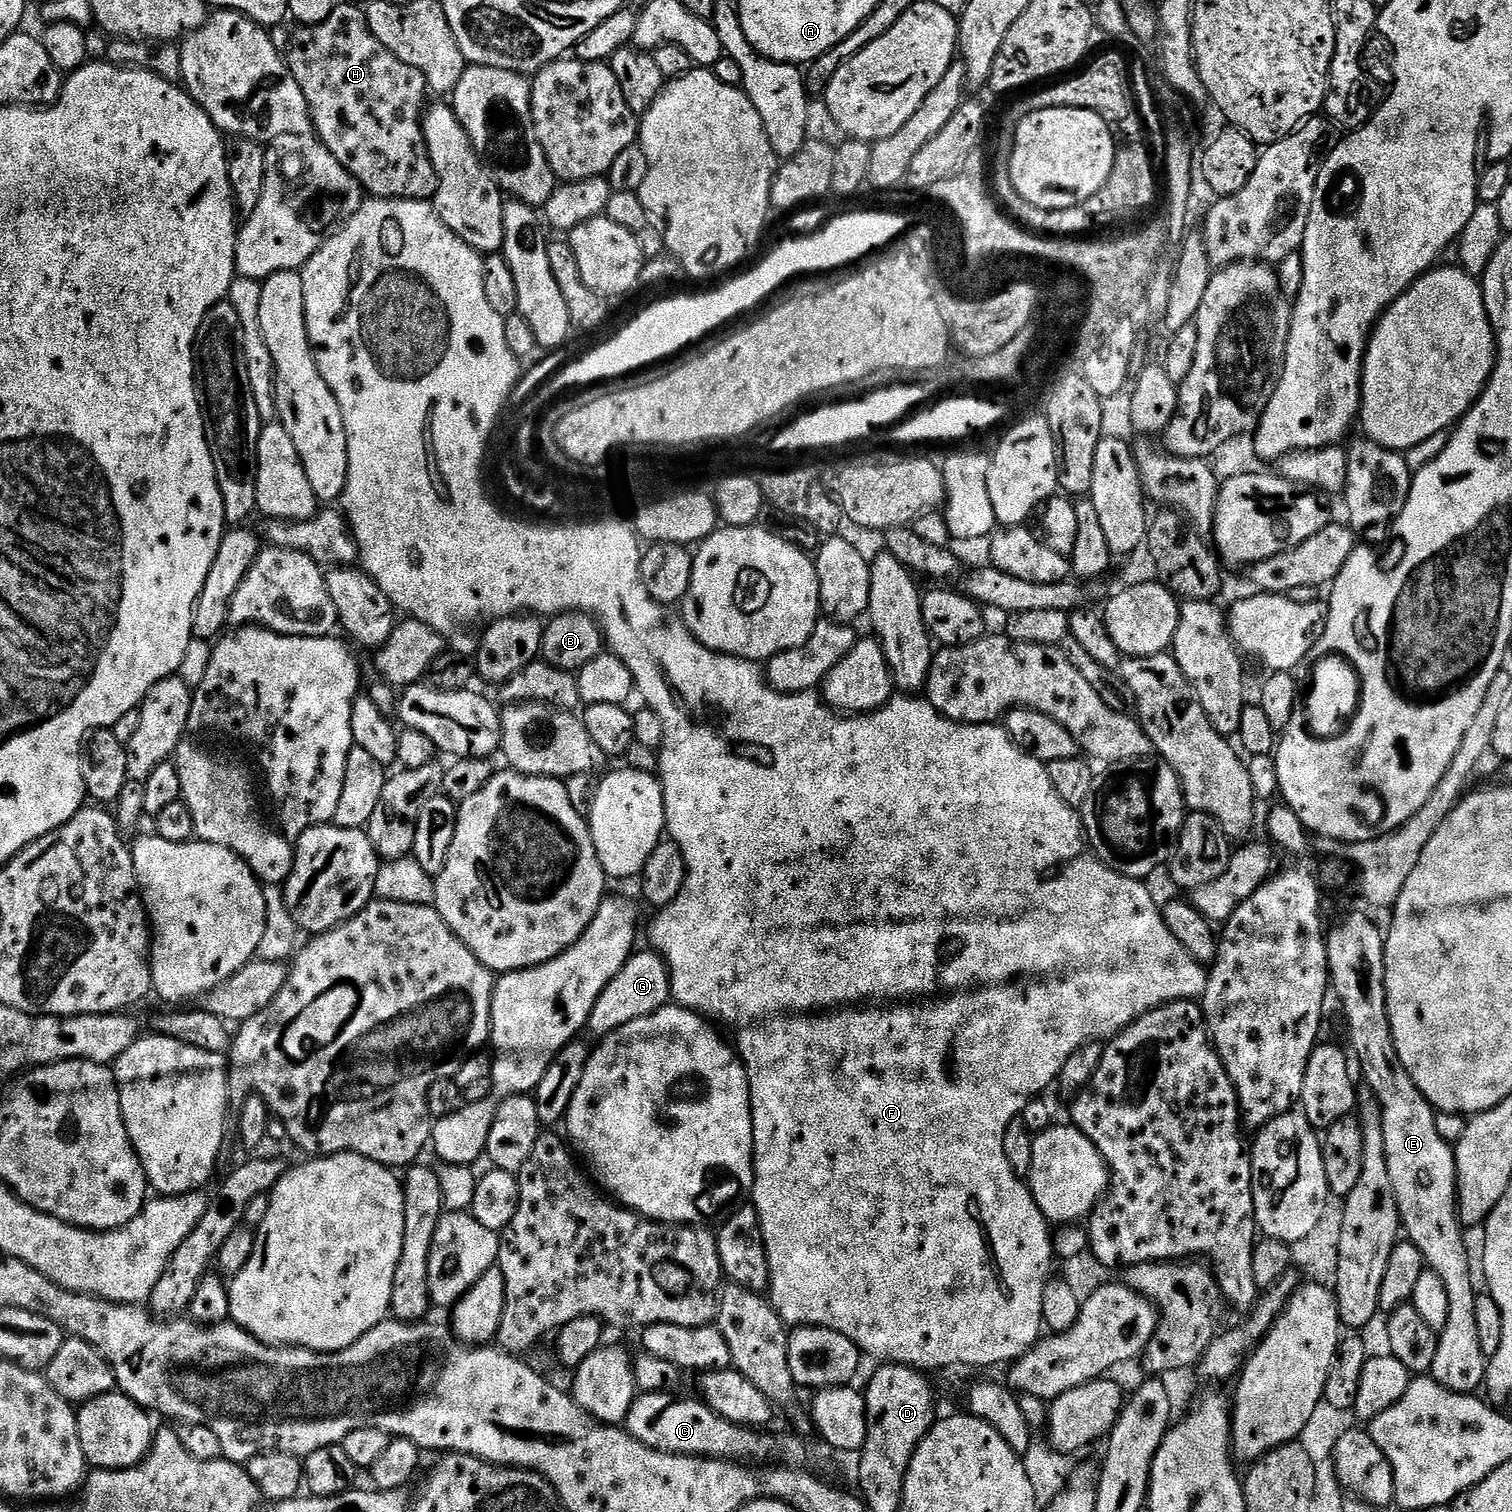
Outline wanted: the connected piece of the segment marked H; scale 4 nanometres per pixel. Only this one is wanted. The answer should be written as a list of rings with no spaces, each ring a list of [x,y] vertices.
[[[340,2],[337,3],[336,9],[330,14],[330,18],[327,18],[320,25],[292,26],[288,33],[284,33],[284,30],[280,26],[273,27],[270,35],[274,43],[278,45],[284,61],[288,64],[290,74],[298,82],[298,86],[302,86],[302,94],[306,94],[308,108],[312,111],[314,132],[320,143],[327,146],[330,154],[334,154],[334,158],[338,158],[338,162],[342,162],[344,169],[358,181],[361,189],[369,197],[381,200],[431,201],[436,195],[436,171],[430,162],[430,154],[424,137],[424,114],[426,105],[430,100],[430,91],[422,70],[415,69],[414,66],[402,62],[402,59],[396,58],[390,50],[382,46],[381,42],[378,42],[378,39],[371,33],[364,8],[361,5]]]

